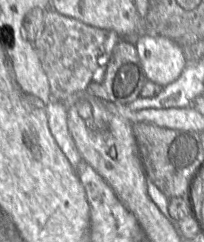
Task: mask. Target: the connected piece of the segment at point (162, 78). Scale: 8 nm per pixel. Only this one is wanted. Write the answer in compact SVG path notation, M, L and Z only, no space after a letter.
M143 33L134 45L147 79L163 87L174 82L187 64L181 47L164 36Z

